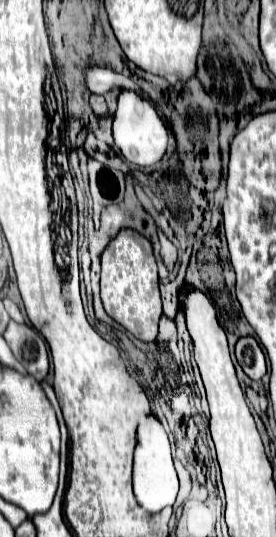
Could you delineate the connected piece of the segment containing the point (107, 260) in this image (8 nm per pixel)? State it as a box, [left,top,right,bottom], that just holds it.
[101,228,163,342]

